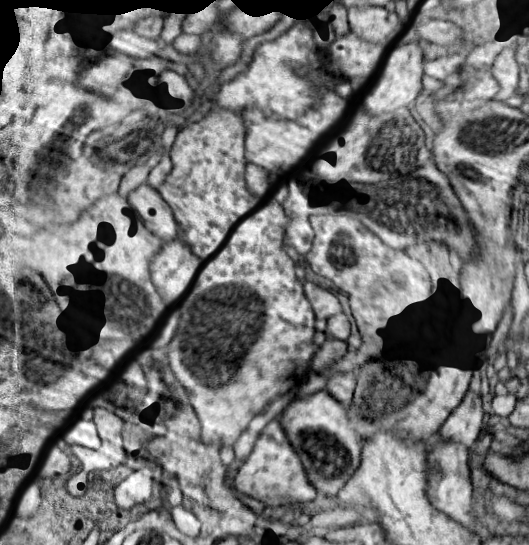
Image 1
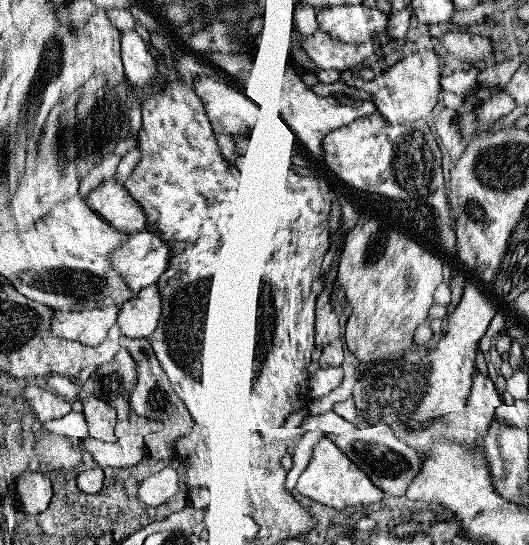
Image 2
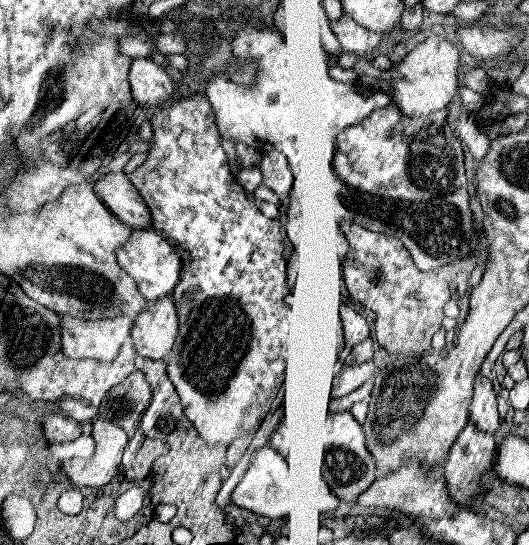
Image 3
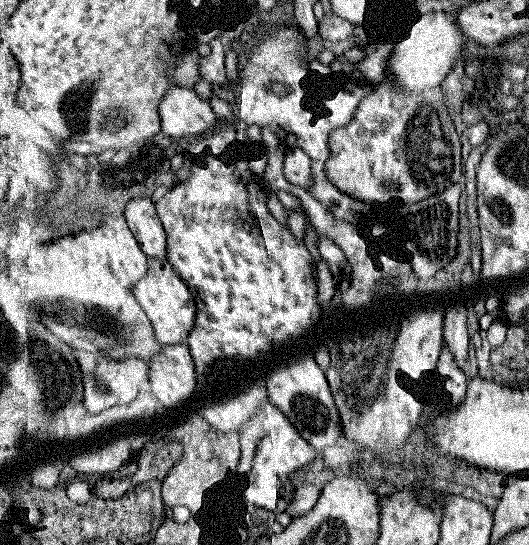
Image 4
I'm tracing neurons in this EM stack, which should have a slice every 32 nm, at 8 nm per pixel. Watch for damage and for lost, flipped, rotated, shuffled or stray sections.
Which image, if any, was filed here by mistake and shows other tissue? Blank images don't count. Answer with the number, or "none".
none

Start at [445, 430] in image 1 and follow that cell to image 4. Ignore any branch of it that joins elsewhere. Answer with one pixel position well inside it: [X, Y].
[456, 337]

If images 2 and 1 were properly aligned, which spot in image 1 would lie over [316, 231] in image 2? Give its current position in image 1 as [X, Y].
[276, 253]

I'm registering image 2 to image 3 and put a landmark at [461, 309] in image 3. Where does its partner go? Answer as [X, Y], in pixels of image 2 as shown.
[452, 291]

